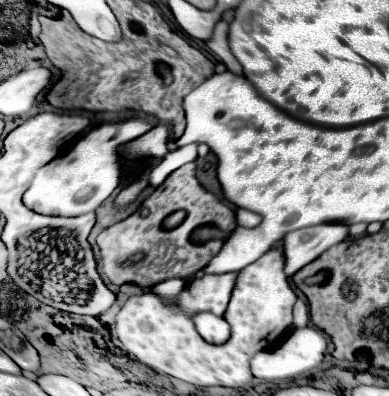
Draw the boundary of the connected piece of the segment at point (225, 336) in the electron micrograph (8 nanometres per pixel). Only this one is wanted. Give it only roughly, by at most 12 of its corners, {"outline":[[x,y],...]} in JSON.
{"outline":[[210,312],[194,316],[198,334],[210,344],[230,338],[230,326]]}

